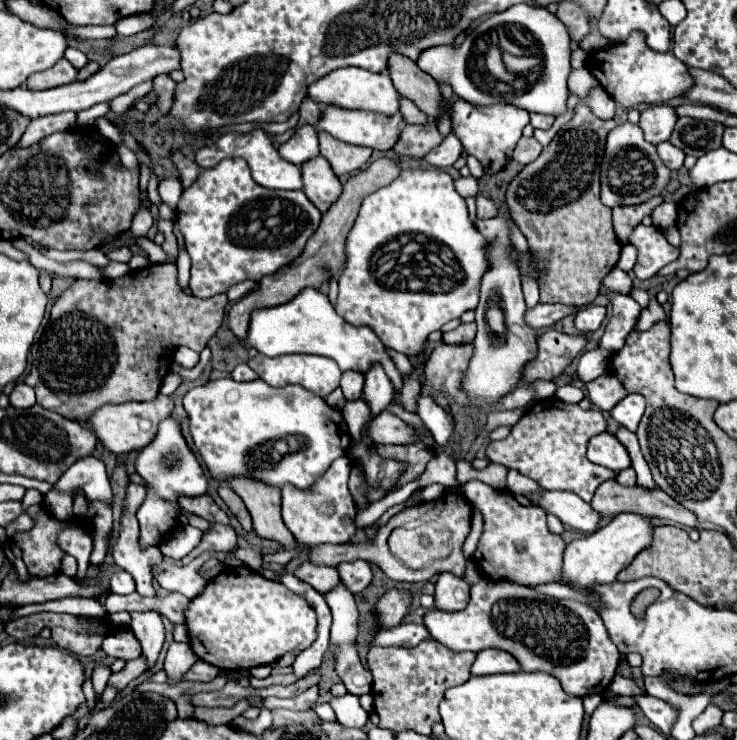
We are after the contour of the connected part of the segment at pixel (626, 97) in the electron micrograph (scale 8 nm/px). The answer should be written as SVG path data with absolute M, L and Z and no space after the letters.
M632 31L626 41L612 43L608 49L598 49L588 55L590 73L598 79L604 91L620 103L624 109L638 105L660 105L692 89L692 75L686 63L674 57L674 53L658 53L646 45L646 37L640 31Z

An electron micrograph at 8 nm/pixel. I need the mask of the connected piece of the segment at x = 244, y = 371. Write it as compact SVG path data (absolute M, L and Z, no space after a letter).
M238 365L234 371L232 371L232 379L234 381L254 381L256 379L256 373L248 367L248 365Z

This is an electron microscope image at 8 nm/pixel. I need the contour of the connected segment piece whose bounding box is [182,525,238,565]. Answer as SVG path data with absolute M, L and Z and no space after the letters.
M212 525L212 529L208 533L204 533L200 545L192 553L188 553L182 559L182 563L188 565L192 559L196 559L204 551L230 551L236 545L236 541L238 541L238 537L236 537L236 533L234 533L232 527Z

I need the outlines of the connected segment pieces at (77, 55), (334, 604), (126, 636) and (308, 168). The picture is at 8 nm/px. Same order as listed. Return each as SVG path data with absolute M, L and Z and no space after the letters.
M68 47L66 49L66 55L64 55L76 69L82 69L82 67L86 67L86 63L88 63L88 59L86 59L86 55L80 51L80 49L76 49L76 47Z
M340 581L336 587L332 587L326 595L324 595L330 611L332 611L332 627L330 627L330 649L336 661L336 673L342 679L344 687L348 693L360 697L364 693L372 691L372 675L368 669L362 667L360 657L358 657L358 649L356 649L356 637L358 637L358 609L356 609L356 601L354 595L348 591L348 587Z
M116 629L112 631L110 635L104 637L100 649L108 655L108 657L114 657L114 659L124 659L124 661L130 661L130 659L136 659L140 657L140 643L138 639L134 637L134 633L130 629Z
M322 155L302 165L302 181L304 181L306 197L316 205L320 213L326 213L328 207L342 193L342 183L332 173L332 167Z

